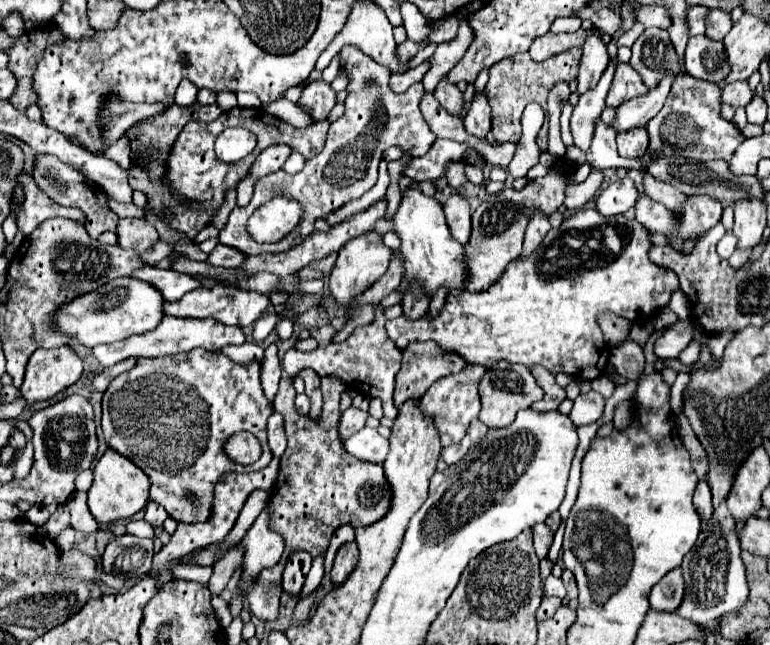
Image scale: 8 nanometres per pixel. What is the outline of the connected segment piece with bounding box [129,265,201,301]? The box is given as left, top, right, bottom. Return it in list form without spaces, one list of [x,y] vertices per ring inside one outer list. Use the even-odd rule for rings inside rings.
[[[143,265],[139,269],[135,269],[129,277],[141,279],[149,285],[153,285],[165,301],[179,301],[187,291],[199,289],[201,285],[185,275],[185,273],[177,273],[173,269],[159,269],[159,267],[151,267],[151,265]]]

